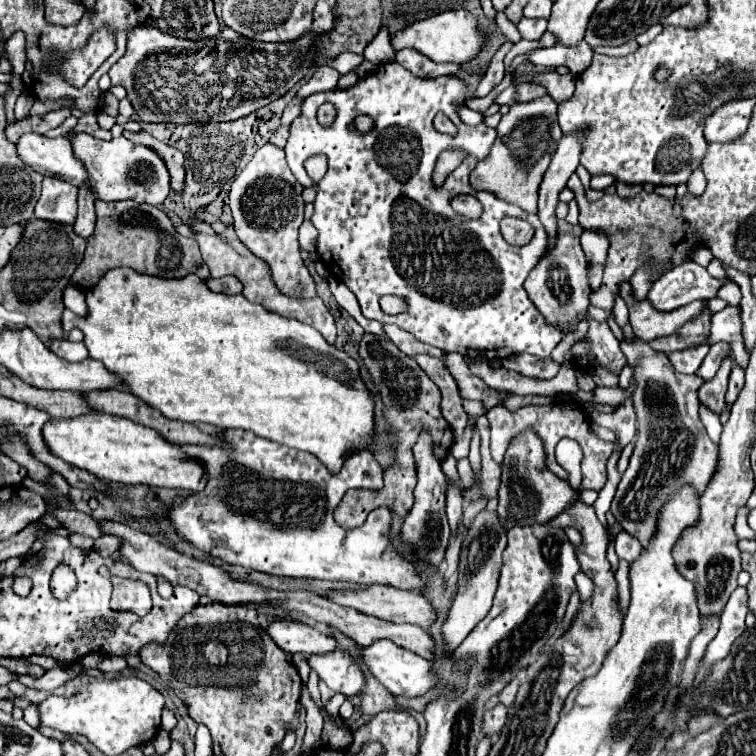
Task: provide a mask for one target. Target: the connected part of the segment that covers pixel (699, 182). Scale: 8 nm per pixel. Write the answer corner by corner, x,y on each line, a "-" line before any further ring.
695,170
695,172
691,174
691,178
689,178
689,182
687,182
686,185
689,192
695,196
701,196
703,190
705,190
705,186
707,186
703,172
701,172
701,170

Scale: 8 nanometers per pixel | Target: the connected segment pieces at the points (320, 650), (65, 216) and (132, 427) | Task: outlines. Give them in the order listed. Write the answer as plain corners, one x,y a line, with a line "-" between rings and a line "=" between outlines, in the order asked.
275,620
269,622
265,632
269,638
285,652
291,654
325,654
335,650
335,640
333,636
327,636
325,632
319,632
313,626
307,626
303,622
295,620
=
45,176
41,196
35,204
35,218
73,224
77,216
77,188
63,178
=
89,412
77,418
51,418
43,424
43,440
53,456
111,484
147,484
195,492
203,490
207,482
205,468
185,456
179,446
163,440
147,426
105,412

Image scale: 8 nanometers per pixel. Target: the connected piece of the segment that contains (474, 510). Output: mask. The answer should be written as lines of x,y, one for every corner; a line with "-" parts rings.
481,496
479,500
470,503
463,511
463,524
467,530
470,523
474,520
475,516
482,511
487,505
487,498

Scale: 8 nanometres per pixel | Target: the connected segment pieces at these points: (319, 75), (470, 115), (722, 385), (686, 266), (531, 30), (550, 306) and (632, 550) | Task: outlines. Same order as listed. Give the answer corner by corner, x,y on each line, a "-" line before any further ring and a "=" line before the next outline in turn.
321,66
313,72
311,80
307,80
295,94
295,98
307,98
315,92
321,92
321,90
327,90
327,88
335,88
337,86
337,80
339,80
339,72
333,70
333,68
327,68
327,66
=
461,108
461,120
465,122
465,124
471,124
471,126
475,126
475,124
481,124
483,122
483,114
481,112
475,112
475,110
471,110
471,108
=
727,358
723,360
717,376
709,382
705,382
701,388
699,388
699,400
703,406
707,406
711,412
715,414
723,414
725,412
725,394
727,394
727,378
729,378
729,372
733,368
733,362
=
687,260
671,270
667,270
659,280
655,280
647,298
655,308
671,312
693,300
710,300
724,284
714,278
703,266
=
523,18
517,28
519,28
519,32
525,40
539,40
547,30
547,20
543,20
543,18
=
559,220
559,236
557,246
551,256
545,256
539,260
539,264
531,270
531,274
525,280
525,290
531,298
531,302
537,306
537,310
543,314
547,324
557,326
565,332
573,332
581,320
583,314
587,314
589,306
589,294
591,288
587,284
587,260
581,250
581,238
583,228
571,226
567,220
=
619,532
617,538
615,538
615,550
617,550
617,556
621,560
627,560
627,562
635,562
641,552
643,552
643,546
639,544
639,540
631,538
627,532

